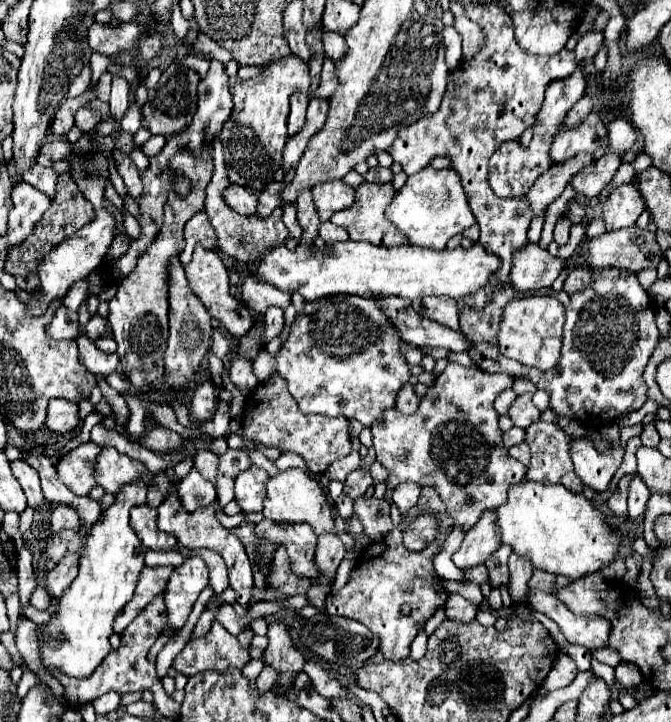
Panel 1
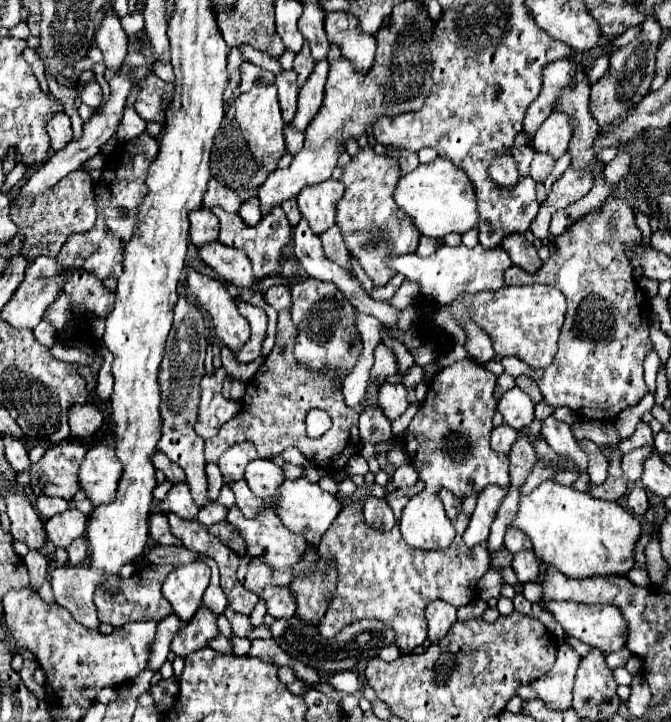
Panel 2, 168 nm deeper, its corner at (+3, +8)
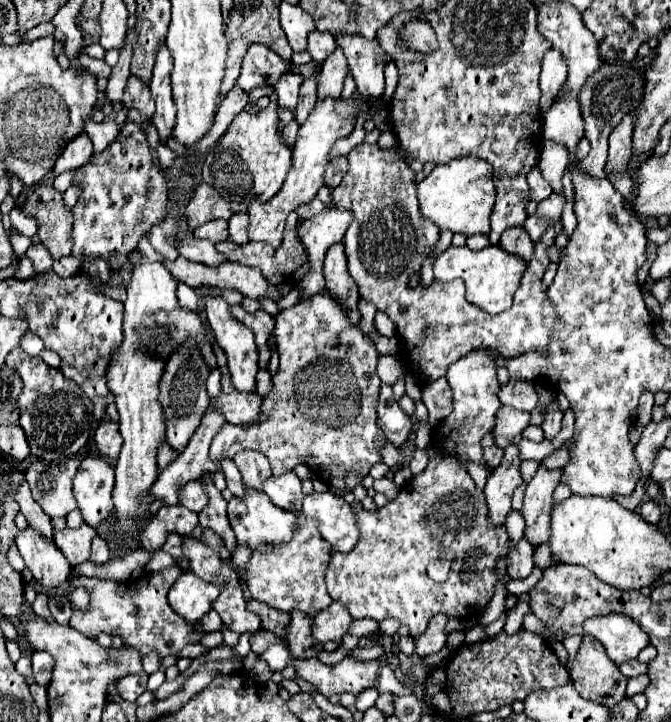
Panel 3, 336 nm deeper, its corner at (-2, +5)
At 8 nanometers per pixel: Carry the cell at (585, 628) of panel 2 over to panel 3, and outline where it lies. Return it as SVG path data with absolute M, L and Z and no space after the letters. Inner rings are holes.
M622 614L590 618L584 624L584 632L592 634L598 642L602 642L608 658L618 666L622 662L634 660L640 650L650 644L646 632L642 632L642 628L634 624L634 620Z

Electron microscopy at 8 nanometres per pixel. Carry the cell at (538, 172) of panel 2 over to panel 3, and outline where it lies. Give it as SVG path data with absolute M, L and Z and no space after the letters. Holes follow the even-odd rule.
M538 168L528 172L528 186L530 186L530 200L534 200L534 202L540 202L552 194L550 184L542 178Z

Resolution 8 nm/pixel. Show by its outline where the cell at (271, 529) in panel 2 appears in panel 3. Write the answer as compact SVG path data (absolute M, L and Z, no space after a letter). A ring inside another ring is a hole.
M246 488L244 498L234 496L228 502L228 518L238 536L238 546L248 544L252 550L258 550L266 544L284 544L286 540L290 540L296 524L296 516L292 512L282 512L282 508L274 506L264 492L250 490L250 488Z

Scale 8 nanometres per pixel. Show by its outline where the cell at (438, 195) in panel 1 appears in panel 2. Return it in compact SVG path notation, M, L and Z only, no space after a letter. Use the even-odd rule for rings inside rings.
M437 157L433 163L419 165L415 171L403 175L395 187L393 199L425 237L443 239L451 231L465 233L477 227L477 199L473 185L465 171L445 157Z

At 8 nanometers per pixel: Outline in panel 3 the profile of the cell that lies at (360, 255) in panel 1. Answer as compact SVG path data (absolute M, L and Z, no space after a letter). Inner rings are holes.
M450 246L434 262L436 280L440 280L440 282L452 282L456 278L464 280L466 298L470 300L470 304L482 308L488 314L500 314L512 306L512 296L520 286L524 270L526 270L526 262L522 258L502 252L502 248L498 248L498 246L488 246L478 252L470 250L468 246L462 246L462 248Z

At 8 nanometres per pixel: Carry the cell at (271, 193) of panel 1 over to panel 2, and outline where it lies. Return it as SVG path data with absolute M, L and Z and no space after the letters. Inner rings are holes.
M257 197L247 199L247 201L241 205L239 215L241 215L241 219L243 219L247 225L255 225L255 223L261 219L261 213L259 213L259 199L257 199Z

